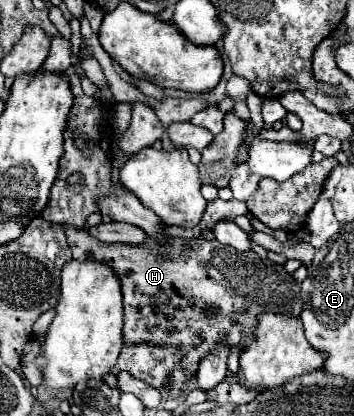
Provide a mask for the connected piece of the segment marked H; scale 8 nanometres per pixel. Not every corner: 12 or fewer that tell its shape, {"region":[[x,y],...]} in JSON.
{"region":[[205,237],[103,243],[75,261],[119,277],[123,341],[179,349],[185,395],[217,343],[243,353],[261,313],[299,317],[299,283]]}

